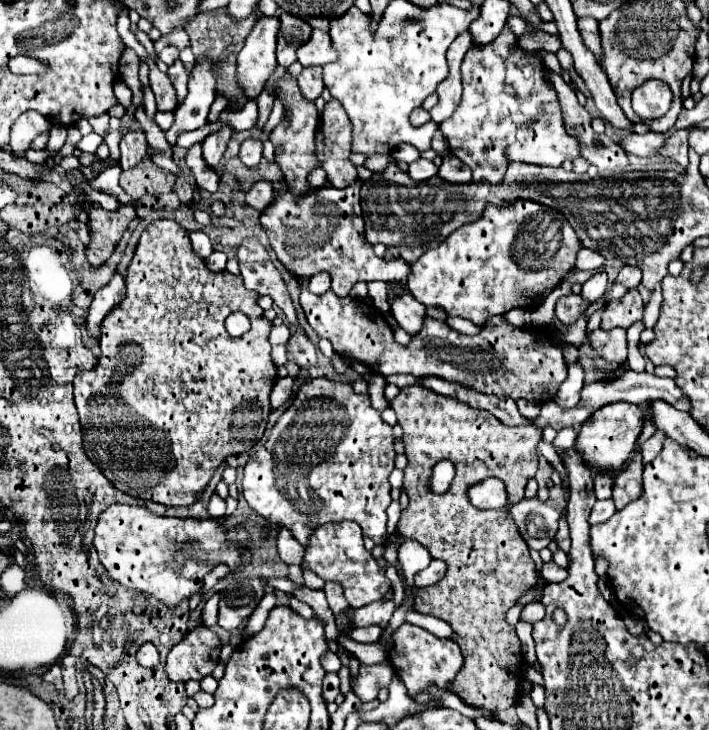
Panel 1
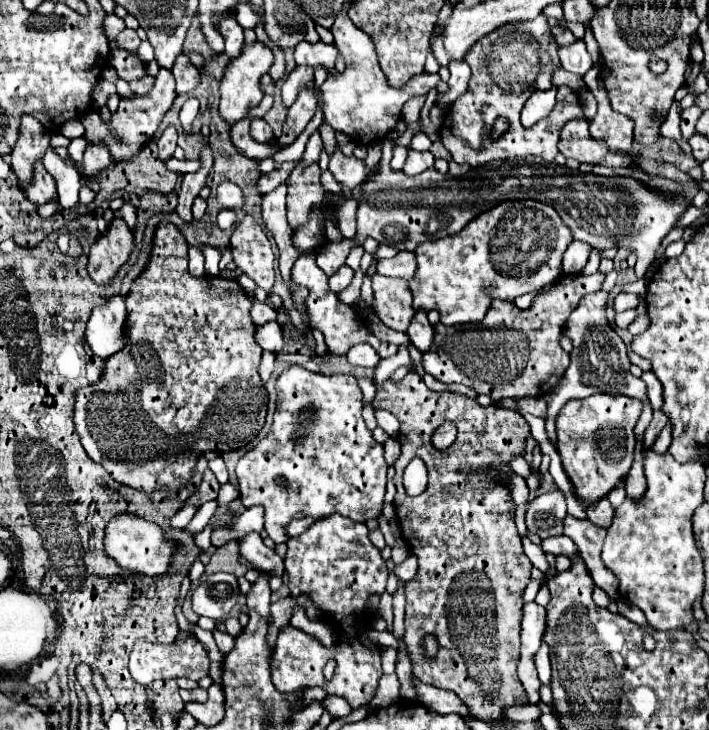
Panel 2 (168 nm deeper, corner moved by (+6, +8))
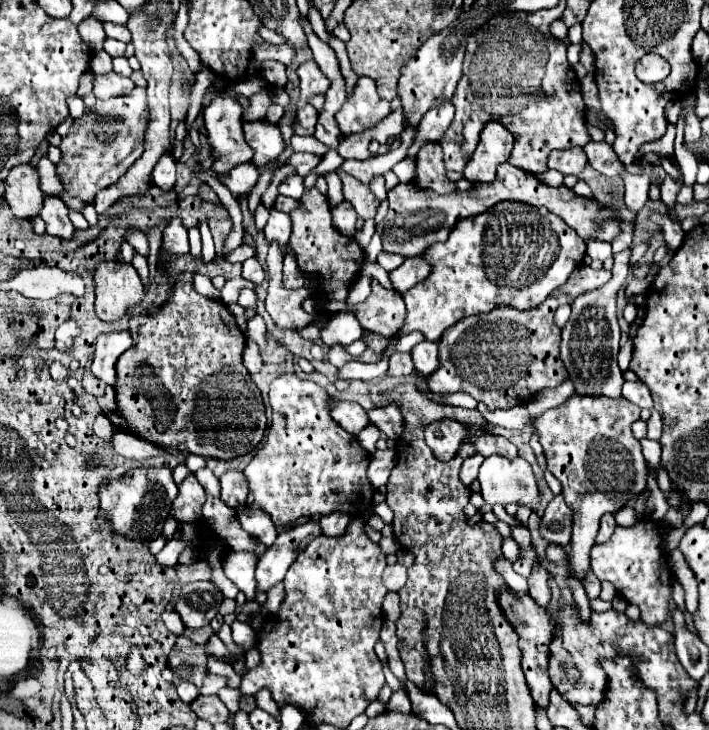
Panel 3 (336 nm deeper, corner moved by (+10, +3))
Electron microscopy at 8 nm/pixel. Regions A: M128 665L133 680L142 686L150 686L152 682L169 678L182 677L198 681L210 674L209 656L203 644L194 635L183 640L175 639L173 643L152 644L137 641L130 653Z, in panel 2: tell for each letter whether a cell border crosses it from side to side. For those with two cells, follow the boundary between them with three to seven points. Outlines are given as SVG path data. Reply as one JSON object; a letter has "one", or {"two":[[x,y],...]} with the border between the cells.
{"A":"one"}

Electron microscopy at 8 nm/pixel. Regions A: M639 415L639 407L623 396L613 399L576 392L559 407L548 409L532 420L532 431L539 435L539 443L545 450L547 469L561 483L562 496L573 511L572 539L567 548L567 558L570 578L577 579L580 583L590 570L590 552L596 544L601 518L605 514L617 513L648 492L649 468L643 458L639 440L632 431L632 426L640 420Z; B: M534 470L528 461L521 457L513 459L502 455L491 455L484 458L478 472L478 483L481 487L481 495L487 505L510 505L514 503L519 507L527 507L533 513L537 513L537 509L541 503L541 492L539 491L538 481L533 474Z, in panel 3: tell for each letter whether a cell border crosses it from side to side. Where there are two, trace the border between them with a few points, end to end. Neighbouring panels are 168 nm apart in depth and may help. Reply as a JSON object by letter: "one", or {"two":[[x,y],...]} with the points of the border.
{"A":"one","B":"one"}

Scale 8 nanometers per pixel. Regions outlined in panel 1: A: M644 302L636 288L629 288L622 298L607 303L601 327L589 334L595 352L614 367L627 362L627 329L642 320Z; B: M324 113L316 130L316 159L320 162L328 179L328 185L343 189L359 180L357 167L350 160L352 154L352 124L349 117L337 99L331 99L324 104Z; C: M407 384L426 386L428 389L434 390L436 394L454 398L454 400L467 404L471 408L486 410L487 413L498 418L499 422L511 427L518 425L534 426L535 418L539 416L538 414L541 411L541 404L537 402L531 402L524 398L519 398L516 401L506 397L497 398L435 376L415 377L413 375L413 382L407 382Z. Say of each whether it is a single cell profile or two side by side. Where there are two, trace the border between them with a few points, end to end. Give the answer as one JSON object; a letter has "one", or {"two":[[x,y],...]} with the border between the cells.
{"A":{"two":[[599,327],[608,330],[622,326],[626,329]]},"B":"one","C":{"two":[[515,401],[517,409],[531,424]]}}

